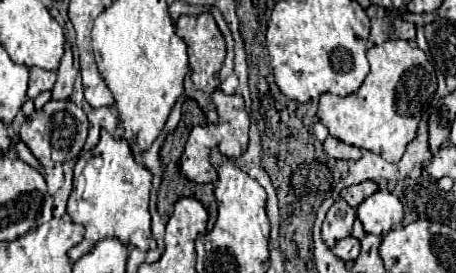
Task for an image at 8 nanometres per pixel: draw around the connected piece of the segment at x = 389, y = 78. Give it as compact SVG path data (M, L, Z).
M389 40L381 46L373 46L367 52L367 60L371 64L371 72L367 74L363 86L349 96L323 94L321 102L319 102L317 116L329 128L329 134L333 138L337 138L345 144L357 146L357 148L371 150L373 154L381 156L387 162L399 162L405 152L405 146L409 142L413 142L413 138L417 138L421 114L431 104L431 100L437 92L437 76L435 76L431 62L425 56L425 52L405 40Z

